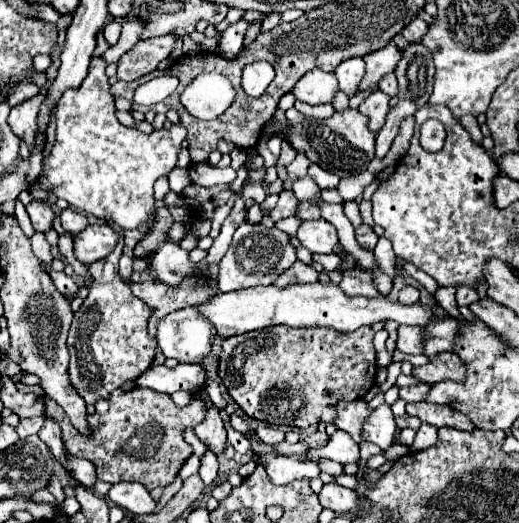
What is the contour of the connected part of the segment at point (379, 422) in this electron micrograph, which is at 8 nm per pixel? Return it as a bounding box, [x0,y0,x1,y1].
[362,404,396,450]

